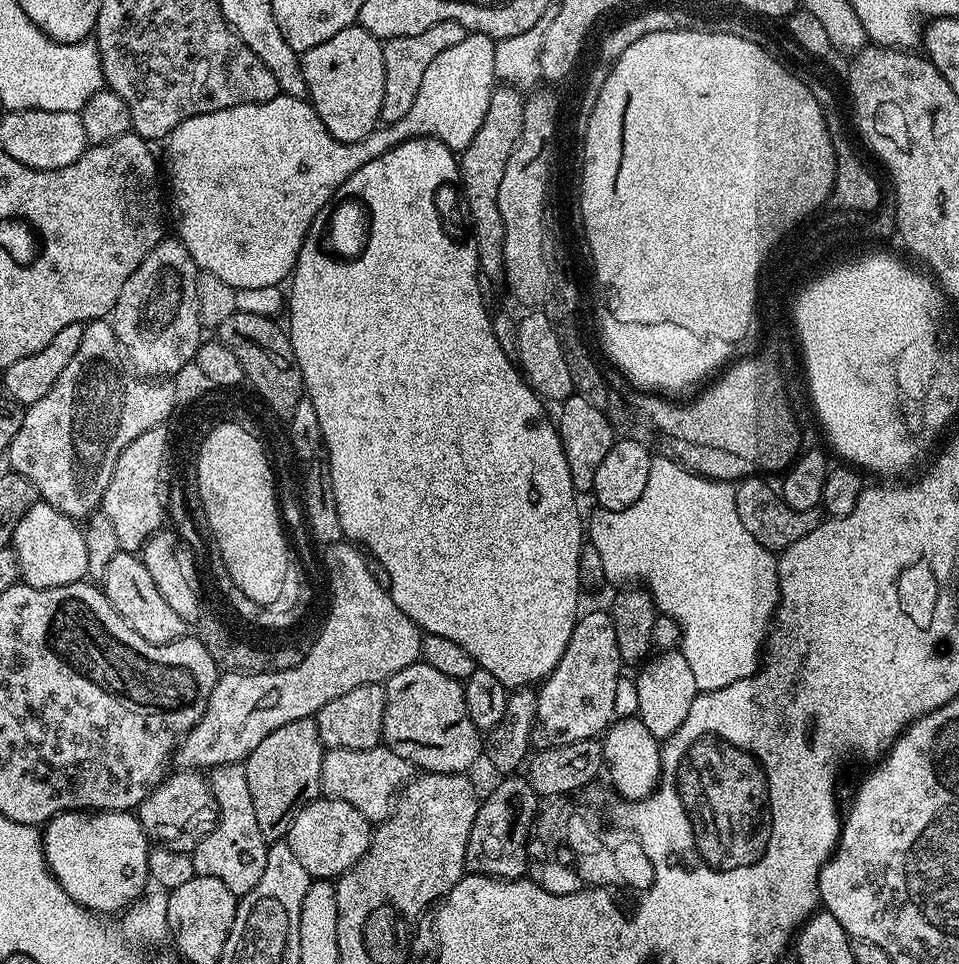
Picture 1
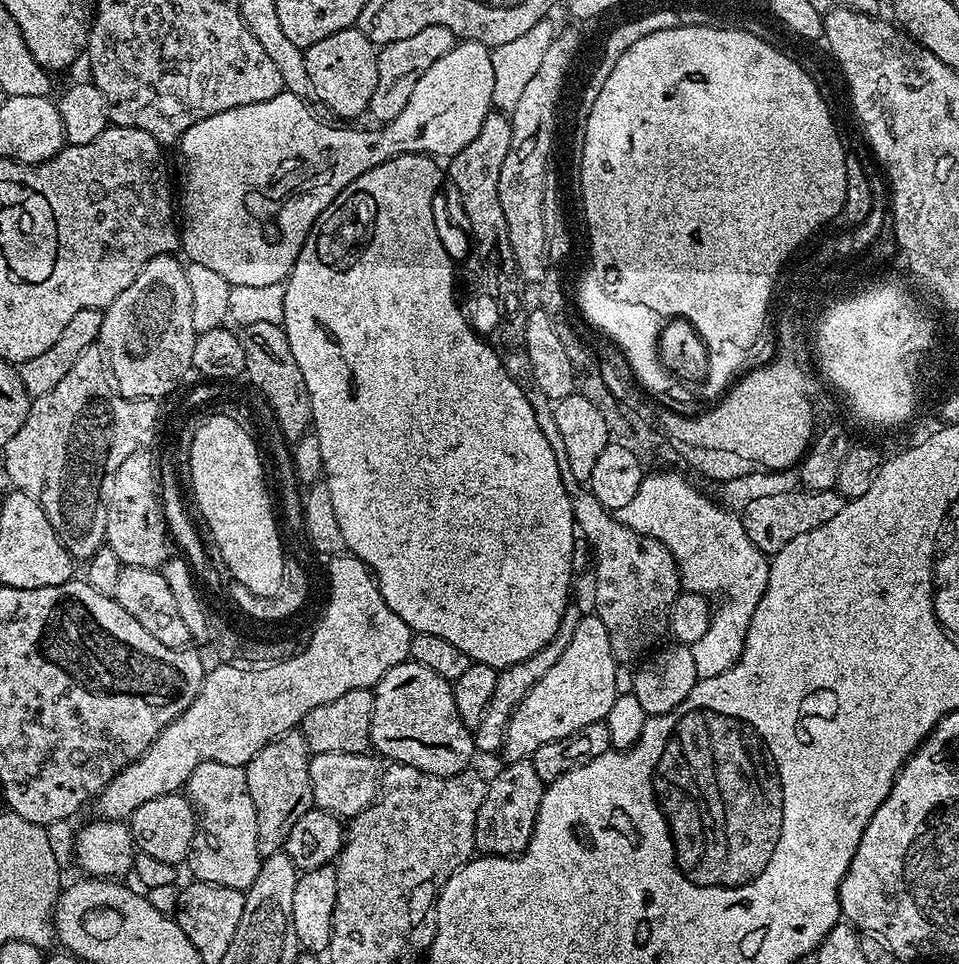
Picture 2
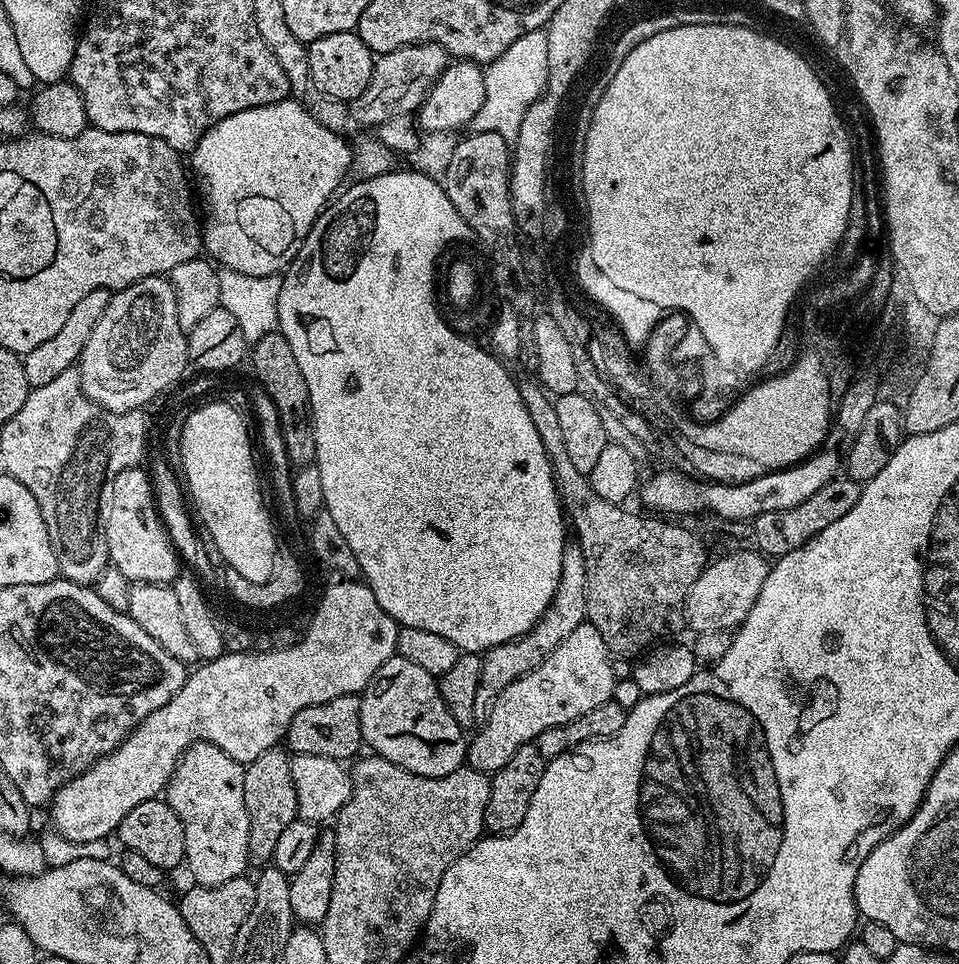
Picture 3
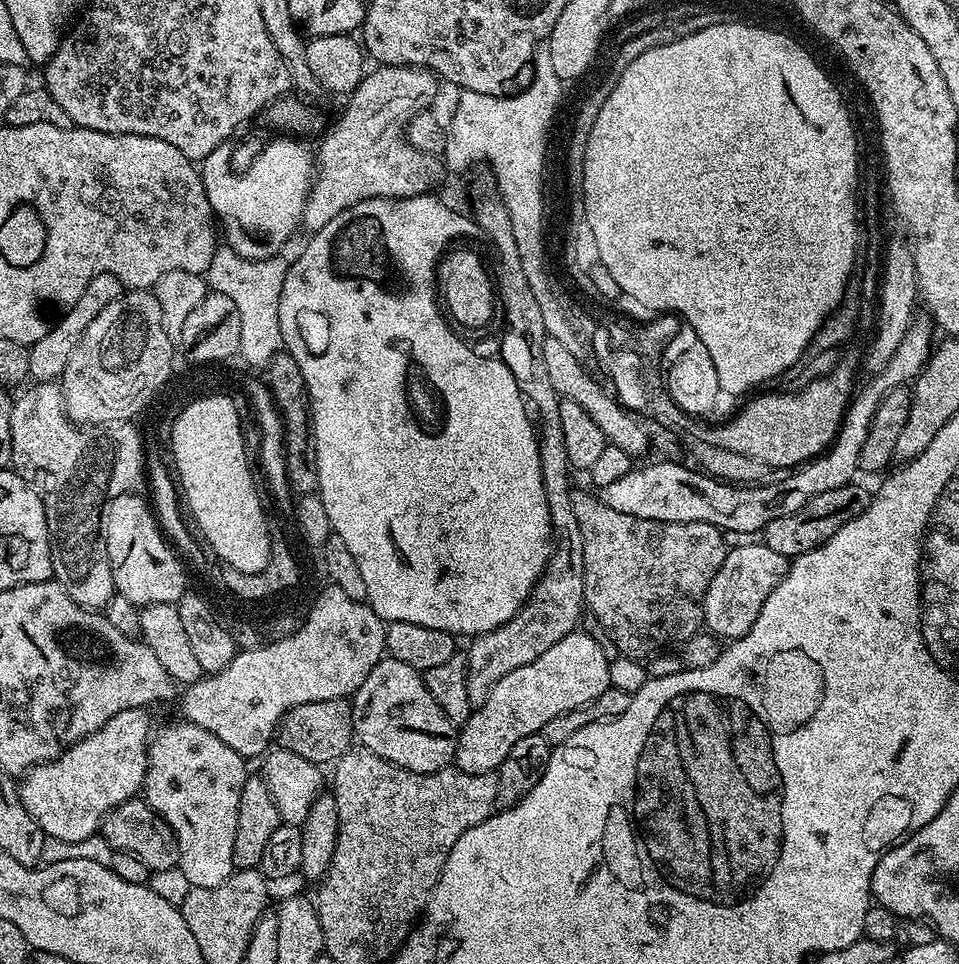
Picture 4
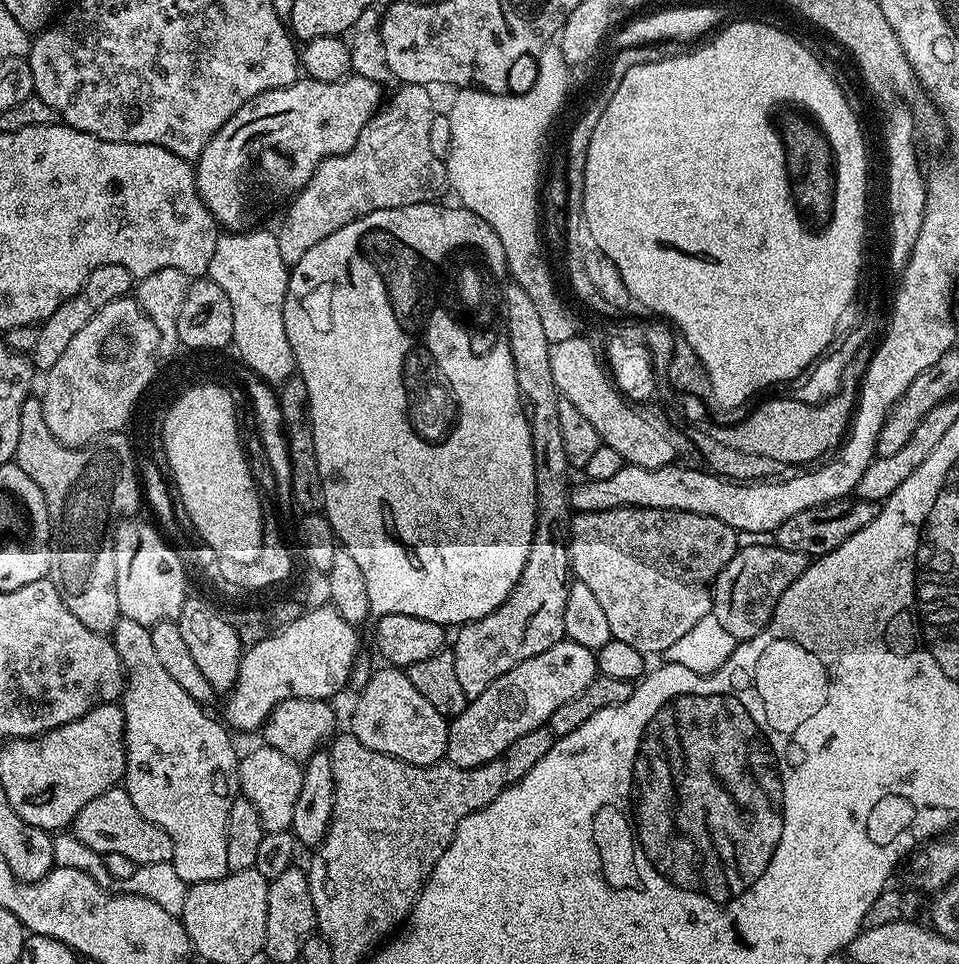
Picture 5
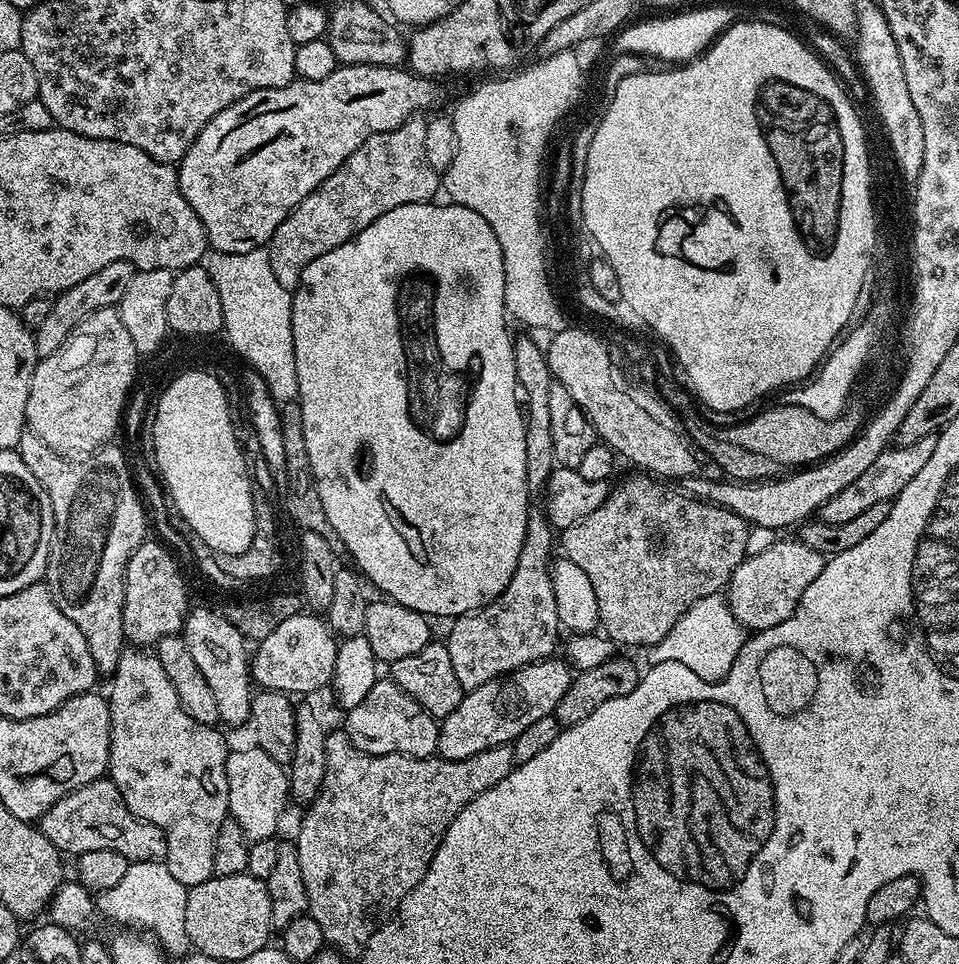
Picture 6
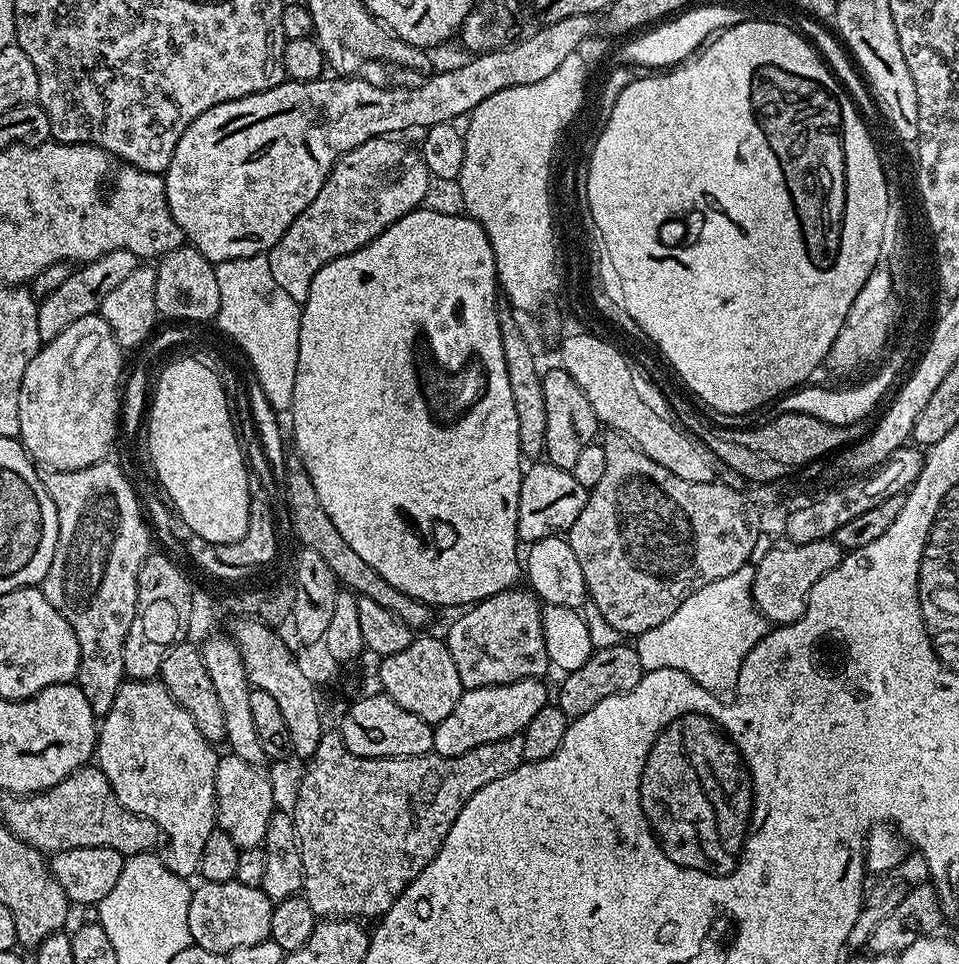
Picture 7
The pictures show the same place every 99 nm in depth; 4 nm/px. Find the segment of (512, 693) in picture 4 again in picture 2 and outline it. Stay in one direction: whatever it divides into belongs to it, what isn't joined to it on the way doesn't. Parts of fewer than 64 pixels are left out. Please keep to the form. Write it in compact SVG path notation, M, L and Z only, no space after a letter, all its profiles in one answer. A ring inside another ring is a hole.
M595 614L581 615L566 650L562 650L562 658L546 670L544 677L534 682L530 692L512 712L502 749L504 760L529 759L538 746L566 738L582 730L582 726L605 721L617 698L614 688L617 663L610 650L610 634L606 634L602 618Z

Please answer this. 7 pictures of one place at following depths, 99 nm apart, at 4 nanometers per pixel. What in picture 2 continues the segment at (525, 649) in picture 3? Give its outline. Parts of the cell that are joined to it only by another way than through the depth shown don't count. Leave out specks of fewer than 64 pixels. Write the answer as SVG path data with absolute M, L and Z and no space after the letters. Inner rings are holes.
M569 606L564 612L564 617L558 626L556 636L545 648L530 654L530 658L526 658L509 668L499 669L496 685L494 686L494 694L490 697L490 706L486 706L486 714L482 714L482 722L478 722L478 726L472 733L472 741L476 744L477 753L499 753L503 749L506 730L508 729L512 712L520 705L522 698L530 692L534 682L538 682L538 678L544 677L546 670L550 670L550 666L554 666L554 662L558 662L558 658L562 658L562 650L566 650L566 646L578 626L581 615L581 609L578 610L576 606Z

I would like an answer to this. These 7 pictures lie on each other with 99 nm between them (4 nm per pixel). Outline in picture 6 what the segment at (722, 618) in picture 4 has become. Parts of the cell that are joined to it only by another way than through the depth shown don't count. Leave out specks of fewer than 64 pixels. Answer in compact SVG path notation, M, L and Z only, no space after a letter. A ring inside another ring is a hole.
M799 538L776 540L761 552L753 551L734 570L726 585L726 599L732 613L745 630L753 633L770 630L794 614L806 586L822 574L826 557L818 550L810 550Z

